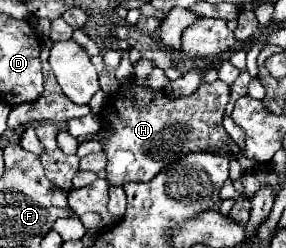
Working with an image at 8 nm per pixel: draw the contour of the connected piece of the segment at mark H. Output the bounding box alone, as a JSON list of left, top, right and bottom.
[93,58,237,186]

